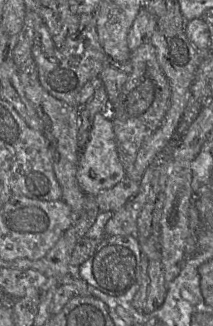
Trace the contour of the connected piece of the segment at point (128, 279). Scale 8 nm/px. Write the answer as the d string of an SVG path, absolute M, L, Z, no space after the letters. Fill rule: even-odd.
M136 235L106 236L98 241L87 260L77 267L77 272L88 285L106 294L118 296L124 294L137 281L141 259L142 252Z

